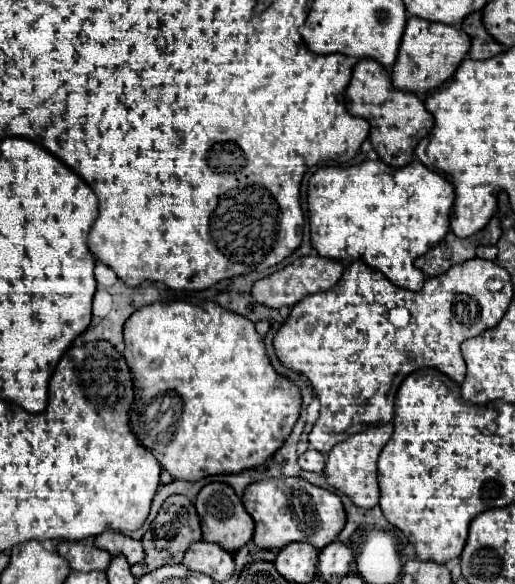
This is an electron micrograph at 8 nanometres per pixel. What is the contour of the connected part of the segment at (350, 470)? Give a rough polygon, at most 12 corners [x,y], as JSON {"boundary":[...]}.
{"boundary":[[392,423],[374,425],[326,455],[328,485],[362,509],[378,505],[376,461]]}

